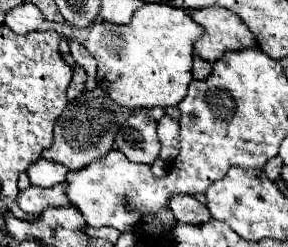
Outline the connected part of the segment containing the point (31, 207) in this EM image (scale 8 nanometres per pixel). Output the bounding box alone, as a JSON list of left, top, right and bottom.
[17,183,71,213]

